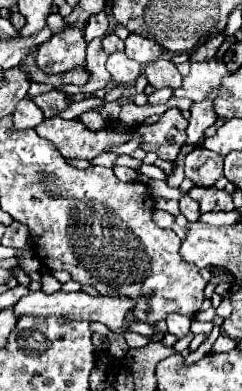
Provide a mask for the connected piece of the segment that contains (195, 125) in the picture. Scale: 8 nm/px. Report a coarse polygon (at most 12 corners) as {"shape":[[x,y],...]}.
{"shape":[[213,101],[191,105],[187,143],[199,143],[215,123]]}

